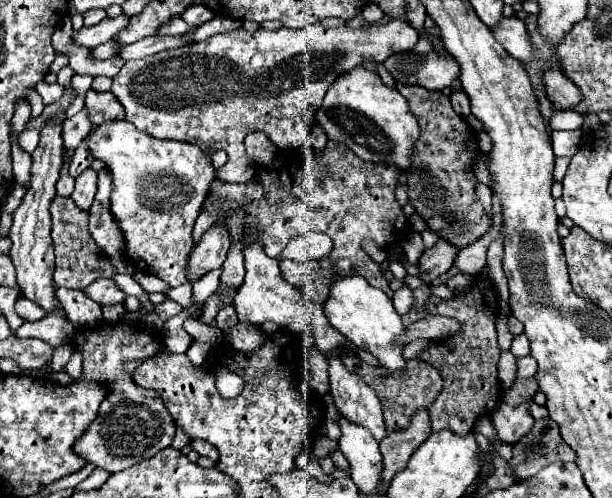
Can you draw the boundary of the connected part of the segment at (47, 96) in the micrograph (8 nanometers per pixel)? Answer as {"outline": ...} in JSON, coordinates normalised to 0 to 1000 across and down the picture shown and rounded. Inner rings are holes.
{"outline":[[[65,163],[56,179],[65,187],[72,211],[82,211],[82,207],[95,203],[95,199],[101,195],[101,187],[105,187],[105,179],[101,179],[95,167],[85,167],[85,171],[82,171],[82,167],[75,167],[75,163]]]}

